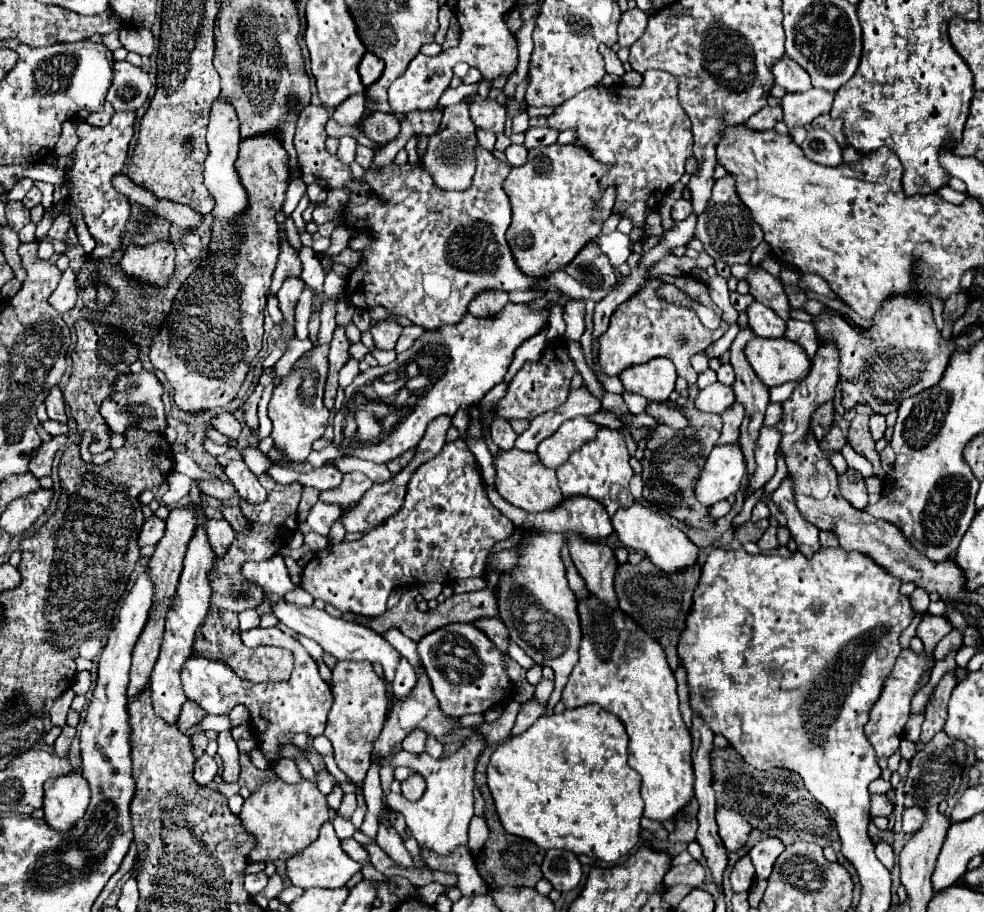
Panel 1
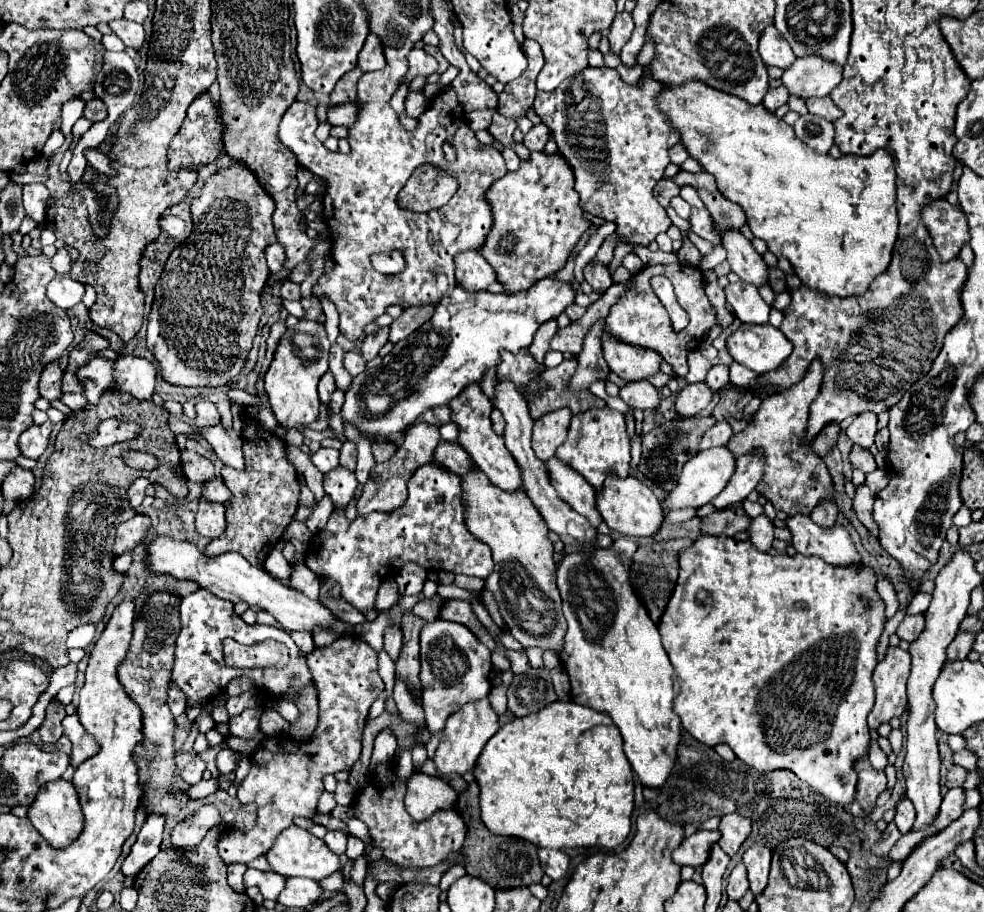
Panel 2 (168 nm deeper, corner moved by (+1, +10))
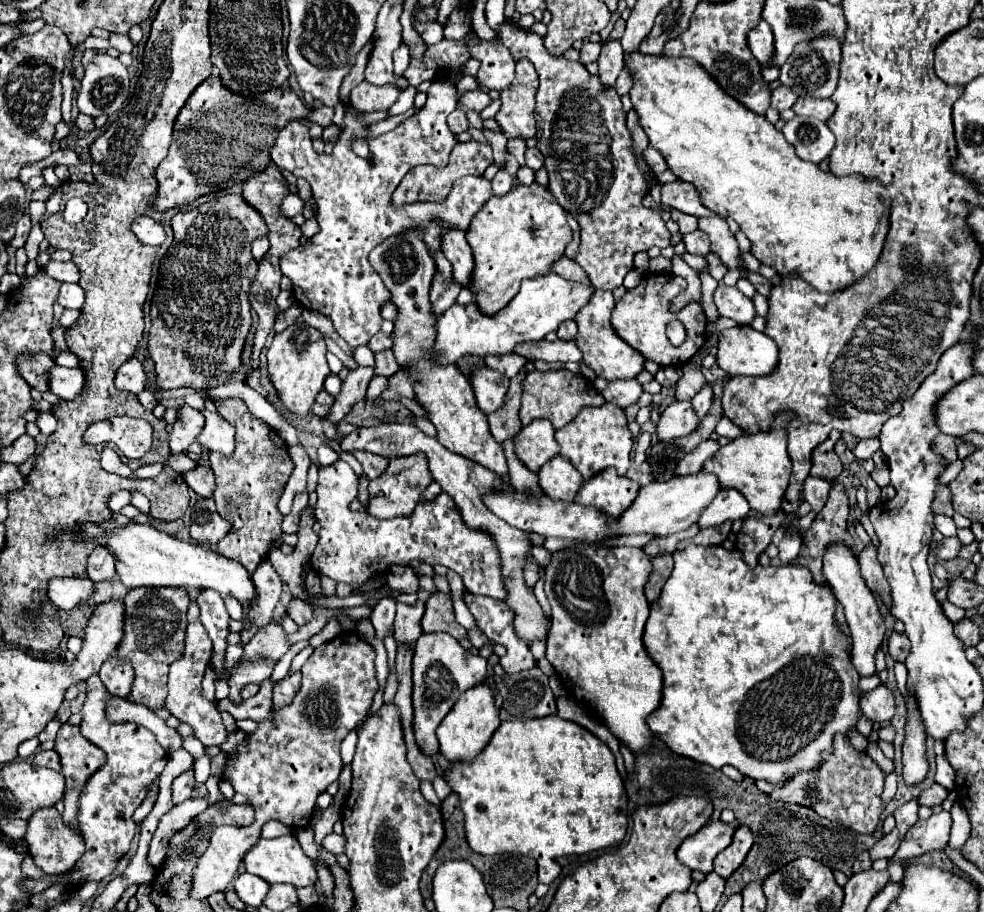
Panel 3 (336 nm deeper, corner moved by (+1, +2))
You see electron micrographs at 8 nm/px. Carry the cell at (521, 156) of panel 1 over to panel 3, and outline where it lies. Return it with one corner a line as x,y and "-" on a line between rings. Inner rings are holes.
497,171
497,175
491,181
491,193
495,197
503,197
513,185
513,177
507,171

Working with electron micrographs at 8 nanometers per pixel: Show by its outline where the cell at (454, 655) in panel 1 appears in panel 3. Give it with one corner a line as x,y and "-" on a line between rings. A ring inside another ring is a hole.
447,633
421,635
415,643
413,653
413,733
415,743
425,755
435,755
439,751
439,741
435,737
437,725
451,711
451,705
459,699
463,689
477,685
487,675
487,661
481,655
471,655
465,651
457,639

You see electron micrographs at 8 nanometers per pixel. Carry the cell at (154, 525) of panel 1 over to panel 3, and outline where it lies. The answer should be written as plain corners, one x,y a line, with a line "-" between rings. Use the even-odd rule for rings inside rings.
93,551
87,559
87,577
91,581
105,581
115,577
115,557
103,551

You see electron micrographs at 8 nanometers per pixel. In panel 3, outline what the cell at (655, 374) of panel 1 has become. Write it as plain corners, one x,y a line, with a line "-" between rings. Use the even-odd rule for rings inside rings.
597,289
591,297
591,301
575,315
575,323
579,327
577,331
577,347
583,353
583,363
589,365
597,377
603,377
607,381
615,381
615,379
633,379
635,375
639,375
643,371
643,361
645,357
639,355
639,351
631,349
631,345
627,345
611,327
609,317
613,311
615,299
611,295
611,291
603,291

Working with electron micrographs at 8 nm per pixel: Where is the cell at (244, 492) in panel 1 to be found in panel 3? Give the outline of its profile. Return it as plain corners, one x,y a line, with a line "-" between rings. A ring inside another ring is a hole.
199,409
201,415
205,417
205,427
201,429
197,441
209,449
209,451
219,451
223,455
231,455
235,449
235,429
231,423
227,423
219,413
213,413
209,409

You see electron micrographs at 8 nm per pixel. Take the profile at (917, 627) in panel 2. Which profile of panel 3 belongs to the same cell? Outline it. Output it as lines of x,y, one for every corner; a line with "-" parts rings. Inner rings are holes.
891,633
889,637
889,643
887,643
887,651
893,659
901,661
901,659
907,659
907,653
911,649
911,643
907,641
907,635
905,633

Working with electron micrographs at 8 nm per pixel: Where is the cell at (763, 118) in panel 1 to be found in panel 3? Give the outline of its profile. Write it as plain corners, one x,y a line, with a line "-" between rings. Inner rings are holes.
781,85
779,89
775,89
775,91
773,91
771,107
773,107
773,109
777,109
777,111
783,111
783,109
789,109
795,101
797,101
797,95
795,95
789,87

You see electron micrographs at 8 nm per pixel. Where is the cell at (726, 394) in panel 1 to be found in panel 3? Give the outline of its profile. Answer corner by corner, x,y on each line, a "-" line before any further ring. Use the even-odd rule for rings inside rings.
673,401
669,407
663,409
655,435
659,441
669,441
689,435
691,431
695,431
695,427
697,427
697,417
695,413
691,413
691,403

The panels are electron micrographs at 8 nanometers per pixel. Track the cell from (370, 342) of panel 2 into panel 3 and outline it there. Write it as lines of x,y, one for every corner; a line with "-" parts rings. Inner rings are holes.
357,367
353,371
349,371
349,375
343,381
341,391
335,397
335,403
329,409
329,413
325,415
325,419
331,421
331,423
339,423
341,419
345,419
351,413
353,405
357,401
365,399
365,391
367,391
367,385
369,385
371,377
373,377
371,367

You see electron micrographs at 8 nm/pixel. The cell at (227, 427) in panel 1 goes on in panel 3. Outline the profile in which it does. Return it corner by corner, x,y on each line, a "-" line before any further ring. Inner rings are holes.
183,405
177,409
177,421
169,433
169,447
173,453
185,453
187,447
197,439
199,429
203,429
203,415
189,407

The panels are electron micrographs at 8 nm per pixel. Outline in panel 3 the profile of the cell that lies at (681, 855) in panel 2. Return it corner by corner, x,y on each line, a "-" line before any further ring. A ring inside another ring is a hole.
721,819
707,823
683,841
683,845
677,851
679,861
691,869
711,873
713,859
731,843
733,833
739,825
741,823
737,819
733,823
723,823

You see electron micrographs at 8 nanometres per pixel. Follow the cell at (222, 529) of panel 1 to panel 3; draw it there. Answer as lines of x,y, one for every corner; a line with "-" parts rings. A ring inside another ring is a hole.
199,497
191,511
191,537
199,545
215,547
229,533
229,529
231,523
217,513
213,499

